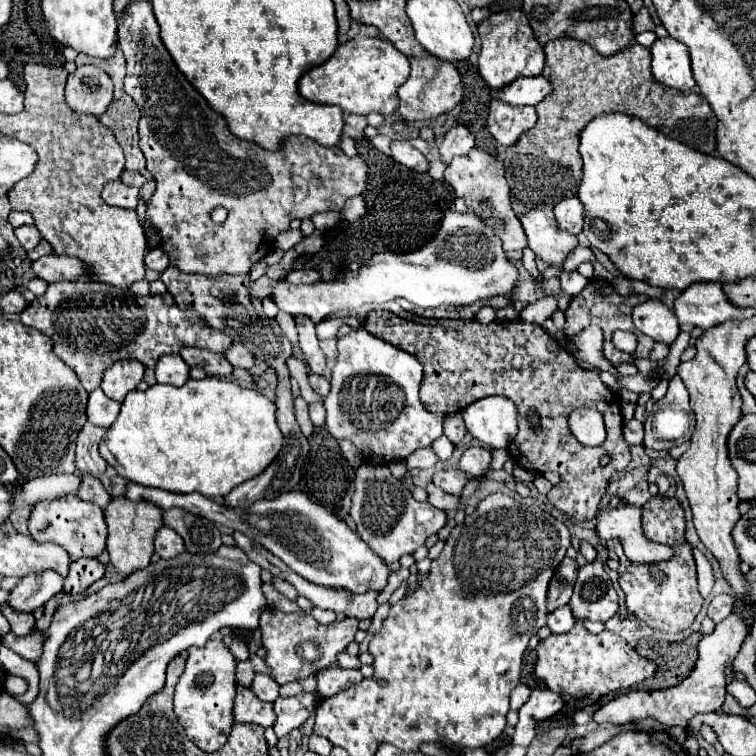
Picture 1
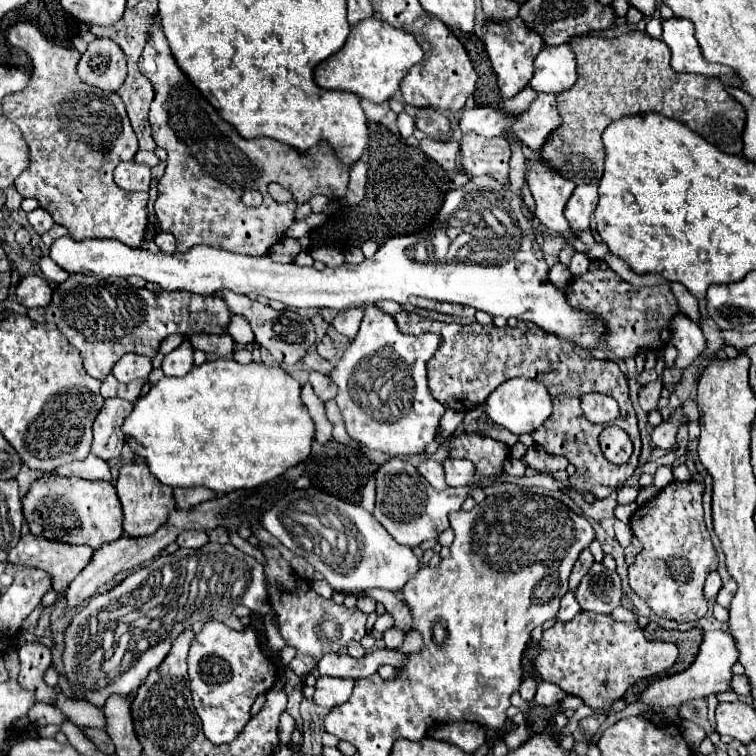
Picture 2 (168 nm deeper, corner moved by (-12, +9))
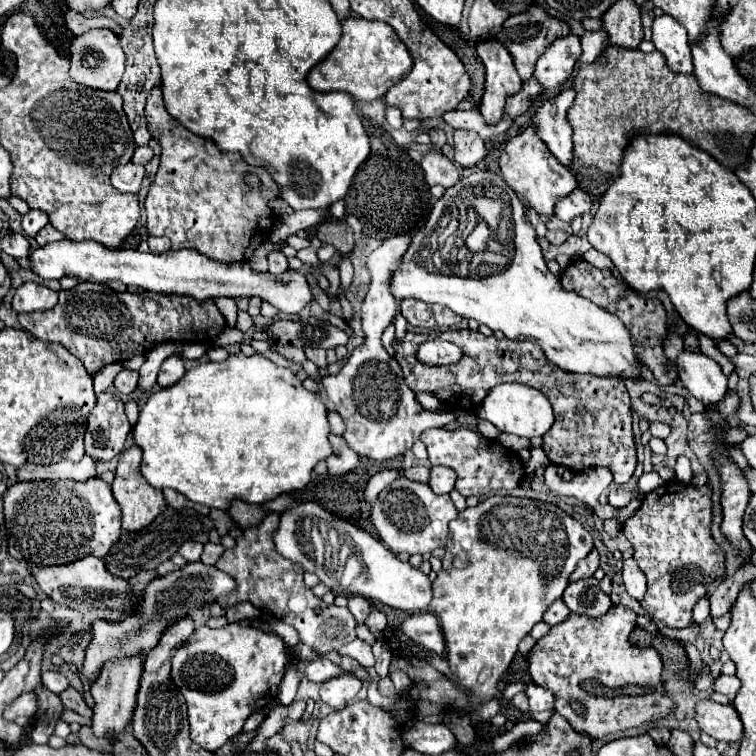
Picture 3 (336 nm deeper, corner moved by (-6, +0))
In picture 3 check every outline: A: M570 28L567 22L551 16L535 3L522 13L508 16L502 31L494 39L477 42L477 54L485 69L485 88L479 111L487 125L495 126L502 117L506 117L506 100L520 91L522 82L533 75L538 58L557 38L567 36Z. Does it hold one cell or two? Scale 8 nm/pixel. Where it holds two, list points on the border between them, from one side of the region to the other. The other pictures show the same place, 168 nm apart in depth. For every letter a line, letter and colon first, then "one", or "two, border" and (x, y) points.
A: two, border (494, 39), (505, 48), (512, 58), (515, 70), (523, 80)

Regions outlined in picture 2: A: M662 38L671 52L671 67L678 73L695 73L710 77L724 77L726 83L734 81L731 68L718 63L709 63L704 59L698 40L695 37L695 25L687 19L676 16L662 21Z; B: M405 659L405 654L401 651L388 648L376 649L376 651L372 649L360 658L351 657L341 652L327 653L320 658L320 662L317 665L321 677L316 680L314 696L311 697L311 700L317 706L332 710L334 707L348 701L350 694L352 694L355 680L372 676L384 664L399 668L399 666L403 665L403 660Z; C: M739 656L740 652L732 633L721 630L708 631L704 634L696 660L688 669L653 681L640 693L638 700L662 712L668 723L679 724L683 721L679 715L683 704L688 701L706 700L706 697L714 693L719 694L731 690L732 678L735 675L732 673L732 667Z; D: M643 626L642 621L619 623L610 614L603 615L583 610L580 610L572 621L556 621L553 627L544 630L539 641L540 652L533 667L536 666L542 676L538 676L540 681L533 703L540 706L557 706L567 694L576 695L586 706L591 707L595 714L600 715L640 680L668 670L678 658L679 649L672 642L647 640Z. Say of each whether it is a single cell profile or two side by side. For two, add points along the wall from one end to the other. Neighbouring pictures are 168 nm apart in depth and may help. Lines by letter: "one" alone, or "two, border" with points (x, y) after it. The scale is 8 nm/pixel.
A: one
B: two, border (321, 676), (338, 676), (354, 680)
C: one
D: two, border (540, 680), (548, 680), (556, 684), (566, 694)

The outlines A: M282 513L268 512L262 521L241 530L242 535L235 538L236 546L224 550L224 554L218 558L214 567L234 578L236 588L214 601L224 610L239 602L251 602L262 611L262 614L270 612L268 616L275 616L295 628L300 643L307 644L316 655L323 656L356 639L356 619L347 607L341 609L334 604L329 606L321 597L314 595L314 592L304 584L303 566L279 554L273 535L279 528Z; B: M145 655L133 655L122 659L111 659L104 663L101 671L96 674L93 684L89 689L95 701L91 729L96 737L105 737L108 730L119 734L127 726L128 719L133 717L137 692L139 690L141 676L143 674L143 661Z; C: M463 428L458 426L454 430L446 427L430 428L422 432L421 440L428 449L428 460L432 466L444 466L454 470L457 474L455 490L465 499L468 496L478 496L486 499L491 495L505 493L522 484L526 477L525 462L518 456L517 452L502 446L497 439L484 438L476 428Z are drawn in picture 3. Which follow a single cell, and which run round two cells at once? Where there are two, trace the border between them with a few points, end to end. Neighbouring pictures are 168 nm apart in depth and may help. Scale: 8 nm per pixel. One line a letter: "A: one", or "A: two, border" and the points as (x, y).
A: one
B: one
C: one

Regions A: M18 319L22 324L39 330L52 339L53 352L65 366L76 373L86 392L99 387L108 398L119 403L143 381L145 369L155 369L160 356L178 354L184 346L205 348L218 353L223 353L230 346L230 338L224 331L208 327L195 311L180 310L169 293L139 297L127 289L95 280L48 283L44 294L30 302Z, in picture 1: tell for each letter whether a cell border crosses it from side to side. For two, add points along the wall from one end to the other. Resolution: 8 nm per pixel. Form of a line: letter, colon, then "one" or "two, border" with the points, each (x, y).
A: two, border (145, 368), (136, 359), (121, 359), (112, 363), (102, 373), (99, 386)

